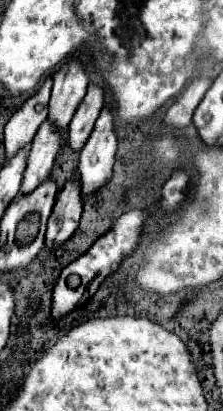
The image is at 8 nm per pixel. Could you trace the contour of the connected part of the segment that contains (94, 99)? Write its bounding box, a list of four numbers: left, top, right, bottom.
[69,85,103,151]

